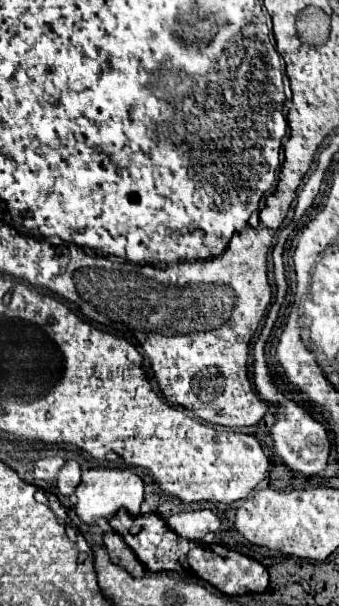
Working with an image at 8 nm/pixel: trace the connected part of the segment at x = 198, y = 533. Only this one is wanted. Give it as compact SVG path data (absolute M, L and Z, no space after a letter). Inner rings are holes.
M193 510L169 516L167 526L181 538L203 540L207 534L219 530L219 518L211 510Z

